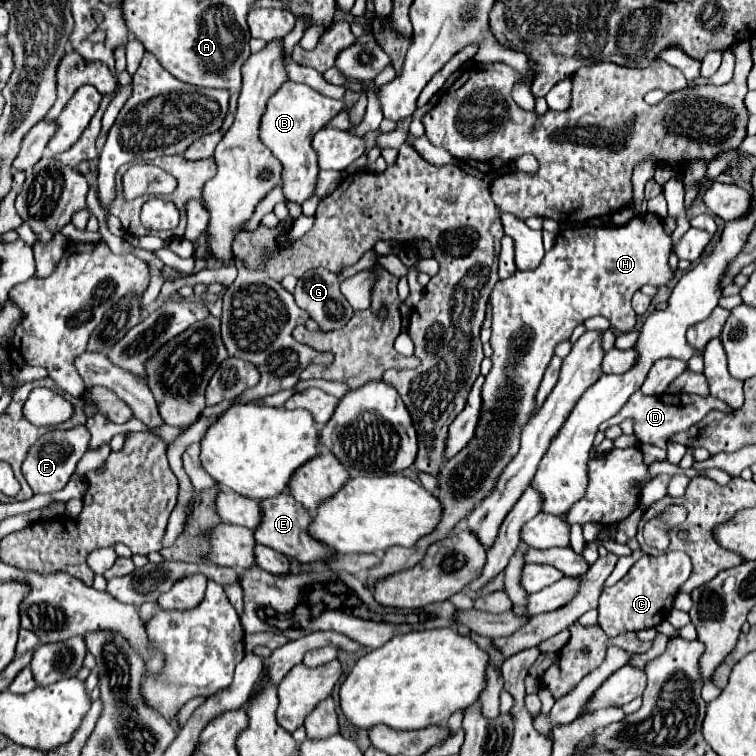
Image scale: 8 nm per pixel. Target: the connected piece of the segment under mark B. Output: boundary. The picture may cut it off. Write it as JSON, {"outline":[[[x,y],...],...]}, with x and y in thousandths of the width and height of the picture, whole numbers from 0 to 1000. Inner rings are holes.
{"outline":[[[378,106],[354,132],[352,148],[344,161],[344,185],[360,198],[360,204],[373,214],[373,243],[376,243],[376,259],[378,265],[399,270],[405,262],[415,257],[421,217],[418,204],[410,193],[413,180],[437,159],[442,156],[456,140],[454,131],[440,131],[423,124],[418,119],[394,111],[386,106]]]}

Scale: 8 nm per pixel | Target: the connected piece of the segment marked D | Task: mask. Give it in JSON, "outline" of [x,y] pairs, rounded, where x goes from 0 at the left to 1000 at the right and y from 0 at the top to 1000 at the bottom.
{"outline":[[[847,516],[839,519],[831,529],[831,534],[807,556],[794,561],[794,569],[799,571],[804,563],[812,561],[823,561],[825,556],[836,556],[839,558],[839,574],[849,587],[865,587],[876,595],[881,595],[884,590],[884,577],[892,571],[902,571],[907,566],[913,566],[915,561],[921,561],[929,550],[934,550],[939,542],[958,542],[963,545],[966,540],[960,534],[955,534],[952,529],[944,529],[942,524],[923,524],[923,521],[876,521],[876,524],[852,524]]]}

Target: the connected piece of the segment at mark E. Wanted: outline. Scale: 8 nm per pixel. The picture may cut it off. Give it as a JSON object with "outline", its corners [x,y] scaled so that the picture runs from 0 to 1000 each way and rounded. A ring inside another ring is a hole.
{"outline":[[[376,648],[373,653],[362,656],[362,661],[347,661],[344,664],[344,675],[347,675],[347,690],[344,696],[336,701],[336,712],[341,720],[349,720],[381,738],[389,738],[394,743],[415,743],[415,741],[423,741],[429,743],[434,735],[444,733],[442,728],[421,720],[418,714],[410,714],[405,698],[410,693],[410,677],[394,667],[386,653],[381,648]]]}

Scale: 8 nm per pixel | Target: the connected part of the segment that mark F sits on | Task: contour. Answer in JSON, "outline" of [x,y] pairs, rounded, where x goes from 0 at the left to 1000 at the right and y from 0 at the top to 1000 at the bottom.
{"outline":[[[111,561],[93,566],[93,569],[63,569],[61,577],[56,577],[34,601],[34,608],[29,614],[29,627],[34,638],[40,640],[45,653],[61,653],[61,651],[74,651],[82,648],[93,630],[98,627],[101,611],[111,603],[116,595],[116,579],[119,571],[111,566]]]}

